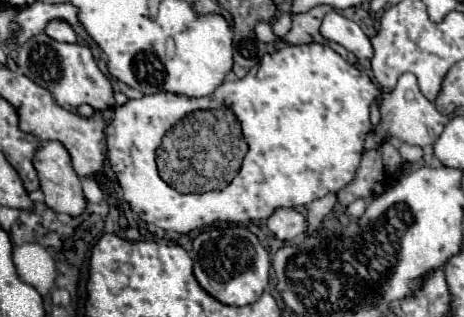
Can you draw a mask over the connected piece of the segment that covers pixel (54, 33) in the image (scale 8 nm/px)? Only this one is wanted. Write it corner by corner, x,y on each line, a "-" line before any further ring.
59,19
51,21
51,23
47,25
45,33
47,33
51,39
55,39
55,41
65,41
65,43
73,43
73,41
77,39
77,35
75,35
75,31
71,29
71,25
69,25
67,21
59,21

